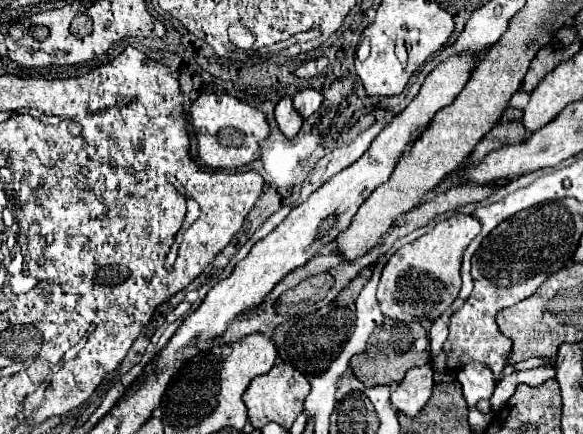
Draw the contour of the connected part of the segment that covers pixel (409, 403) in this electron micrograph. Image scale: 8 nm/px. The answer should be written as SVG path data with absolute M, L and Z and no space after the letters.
M432 365L414 367L398 383L392 393L392 407L414 417L430 399L434 387L434 369Z

